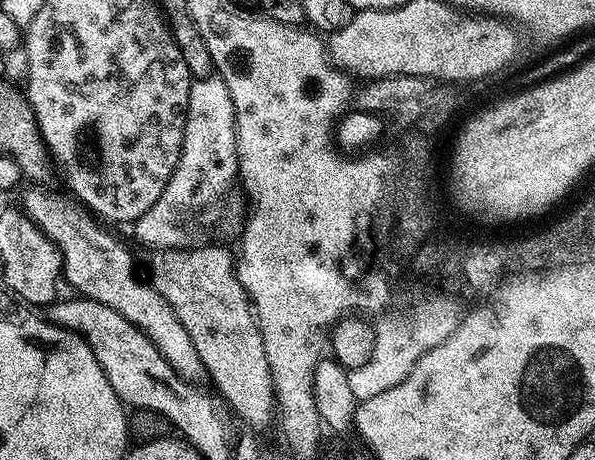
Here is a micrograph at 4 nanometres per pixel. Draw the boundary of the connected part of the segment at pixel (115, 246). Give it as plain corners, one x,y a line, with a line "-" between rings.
28,190
22,204
23,212
32,223
58,248
64,261
63,281
69,282
79,297
98,300
98,304
106,304
106,308
114,308
114,312
126,316
130,324
142,330
156,345
158,352
162,352
181,378
193,384
203,383
206,378
204,365
194,349
194,340
190,340
190,332
186,332
182,320
174,316
174,308
170,308
170,304
166,304
147,281
136,279
131,252
110,231
103,230
108,228
101,225
75,197
64,194
55,194
52,190

